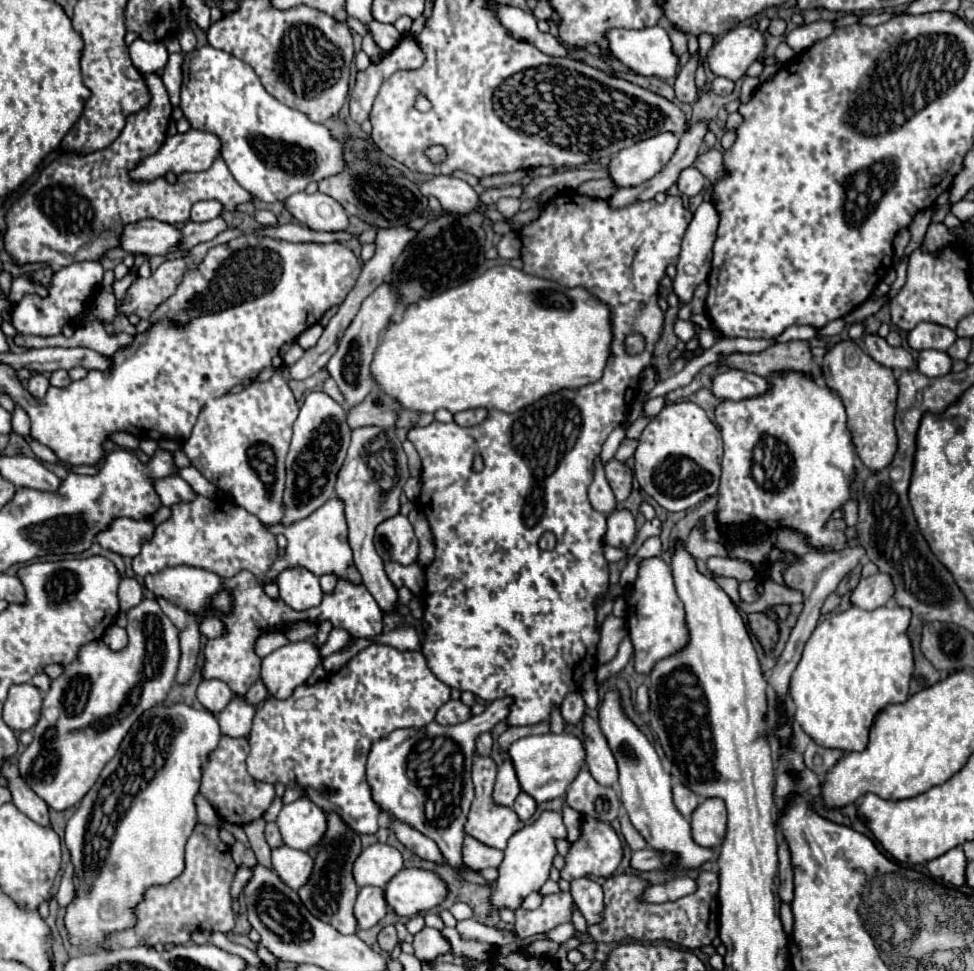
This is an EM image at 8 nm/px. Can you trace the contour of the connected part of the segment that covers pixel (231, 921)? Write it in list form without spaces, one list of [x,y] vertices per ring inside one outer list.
[[[197,823],[193,835],[187,841],[187,849],[185,849],[185,871],[171,881],[165,887],[153,887],[145,893],[141,905],[137,905],[137,925],[133,929],[115,933],[111,937],[111,945],[117,947],[139,947],[139,945],[155,945],[155,943],[169,943],[169,945],[183,945],[191,939],[193,931],[231,931],[235,925],[235,913],[231,911],[231,881],[235,877],[235,863],[231,859],[231,851],[229,847],[219,839],[219,827],[205,827],[201,823]]]

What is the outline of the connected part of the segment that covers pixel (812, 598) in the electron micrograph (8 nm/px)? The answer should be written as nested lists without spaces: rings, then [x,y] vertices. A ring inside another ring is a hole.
[[[847,547],[847,549],[841,549],[841,551],[829,551],[829,553],[819,553],[819,551],[811,551],[811,553],[805,553],[799,557],[797,565],[795,567],[789,567],[789,571],[785,573],[785,583],[787,587],[791,589],[801,589],[803,591],[803,597],[805,597],[805,607],[797,619],[797,627],[793,627],[791,631],[791,637],[777,661],[777,665],[773,667],[773,675],[769,679],[771,687],[775,689],[775,695],[779,701],[785,701],[787,697],[787,689],[789,689],[789,679],[791,679],[791,673],[795,671],[799,659],[801,659],[801,653],[803,653],[803,645],[805,641],[809,639],[809,635],[813,633],[817,621],[819,621],[819,615],[821,615],[821,605],[823,601],[827,599],[829,593],[833,593],[839,585],[839,581],[859,563],[859,559],[865,555],[865,551],[861,547]]]

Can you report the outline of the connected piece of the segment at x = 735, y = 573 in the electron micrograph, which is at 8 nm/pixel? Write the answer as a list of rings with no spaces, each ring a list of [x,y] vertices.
[[[711,557],[707,561],[707,569],[713,575],[721,575],[721,577],[733,577],[739,583],[743,581],[751,581],[755,577],[755,569],[753,565],[749,565],[749,561],[741,561],[741,559],[731,559],[731,557]]]

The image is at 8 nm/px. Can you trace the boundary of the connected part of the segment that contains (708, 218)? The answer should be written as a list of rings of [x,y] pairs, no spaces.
[[[709,201],[701,203],[683,237],[681,257],[677,261],[677,277],[673,289],[683,303],[689,303],[693,291],[711,271],[711,243],[717,231],[717,211]]]

